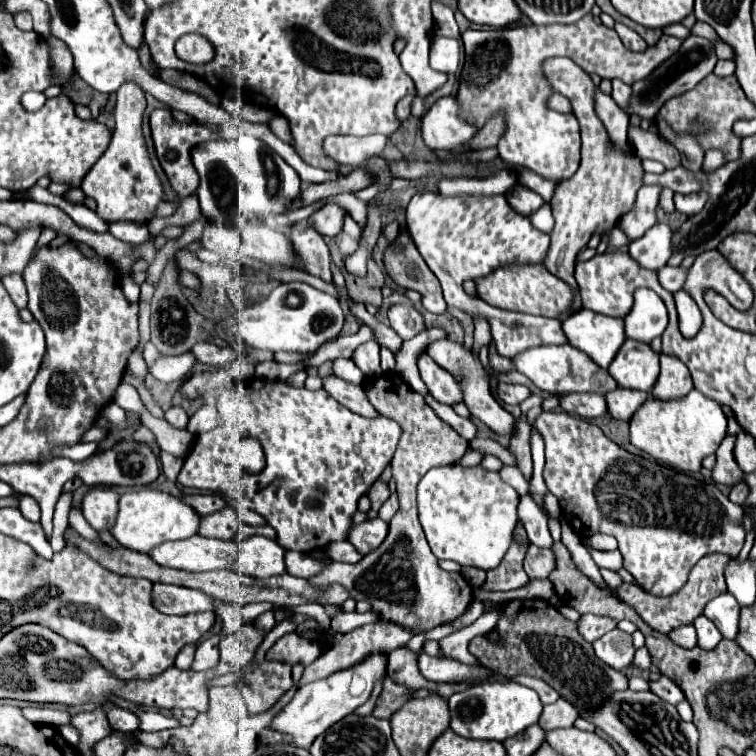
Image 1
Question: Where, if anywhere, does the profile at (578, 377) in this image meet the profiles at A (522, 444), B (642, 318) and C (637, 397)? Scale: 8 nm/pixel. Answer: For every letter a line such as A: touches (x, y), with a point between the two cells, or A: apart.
A: apart
B: apart
C: touches (611, 390)

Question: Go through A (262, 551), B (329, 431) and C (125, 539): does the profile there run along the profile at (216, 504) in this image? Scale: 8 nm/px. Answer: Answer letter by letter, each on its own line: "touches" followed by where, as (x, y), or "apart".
A: apart
B: touches (212, 493)
C: touches (191, 506)

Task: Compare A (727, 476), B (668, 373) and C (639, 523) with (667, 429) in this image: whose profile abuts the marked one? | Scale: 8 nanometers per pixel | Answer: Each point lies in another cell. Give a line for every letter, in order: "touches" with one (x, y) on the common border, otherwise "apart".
A: touches (720, 443)
B: touches (670, 399)
C: touches (682, 471)

